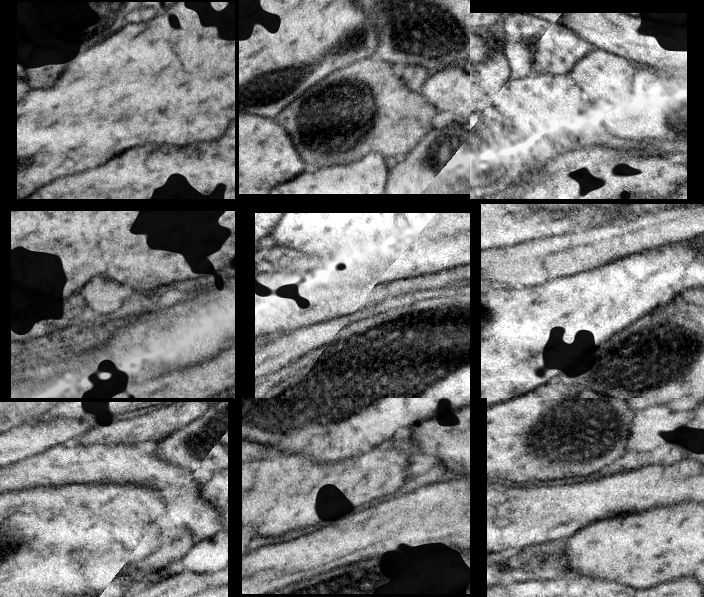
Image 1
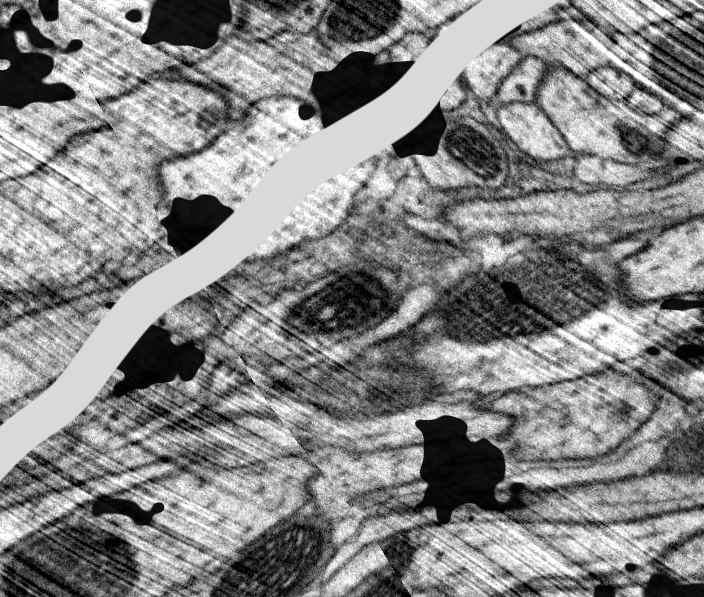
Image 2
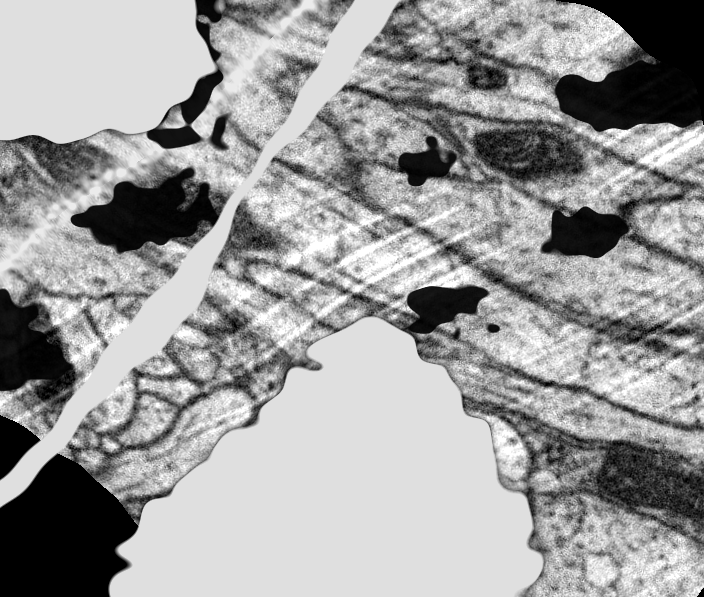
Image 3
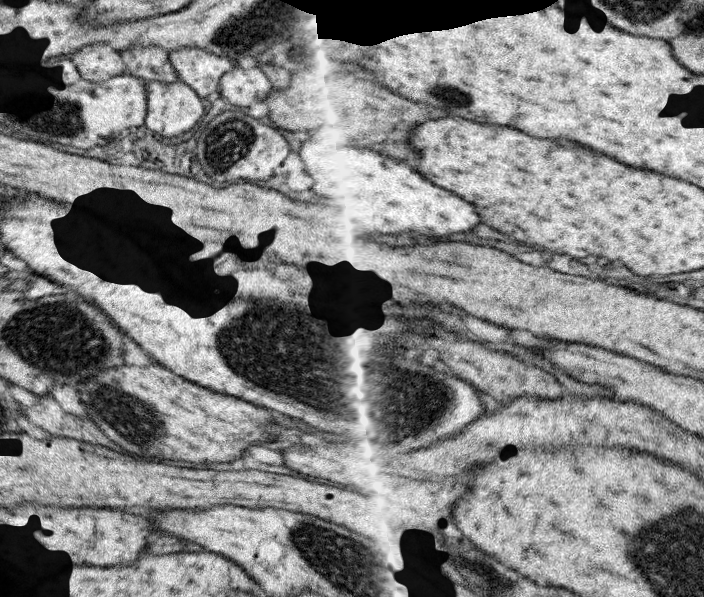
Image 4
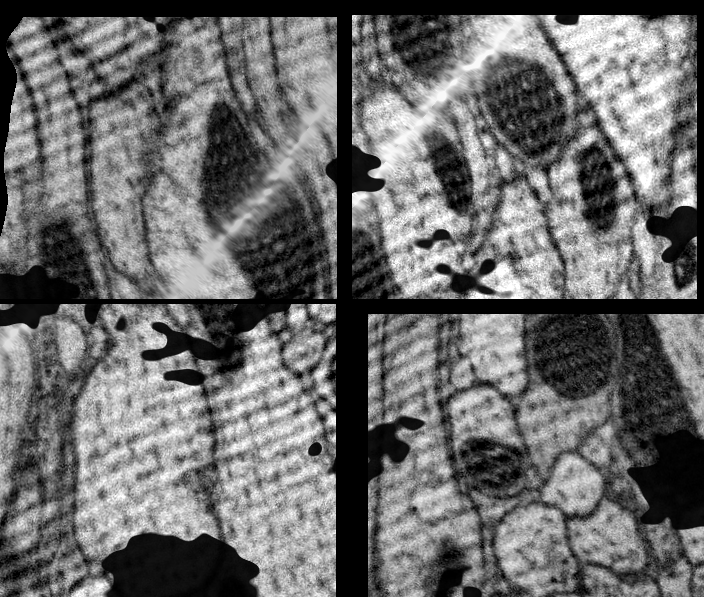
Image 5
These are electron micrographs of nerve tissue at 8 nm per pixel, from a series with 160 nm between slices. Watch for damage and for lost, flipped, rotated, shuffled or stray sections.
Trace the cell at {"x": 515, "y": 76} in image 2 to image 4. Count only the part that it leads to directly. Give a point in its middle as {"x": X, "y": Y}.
{"x": 152, "y": 63}

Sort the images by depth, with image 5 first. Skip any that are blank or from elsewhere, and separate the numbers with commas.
5, 1, 4, 2, 3

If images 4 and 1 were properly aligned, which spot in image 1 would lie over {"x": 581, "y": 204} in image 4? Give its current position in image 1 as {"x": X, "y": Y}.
{"x": 124, "y": 223}

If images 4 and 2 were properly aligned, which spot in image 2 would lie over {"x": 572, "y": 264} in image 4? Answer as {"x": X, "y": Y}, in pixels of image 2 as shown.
{"x": 131, "y": 267}

